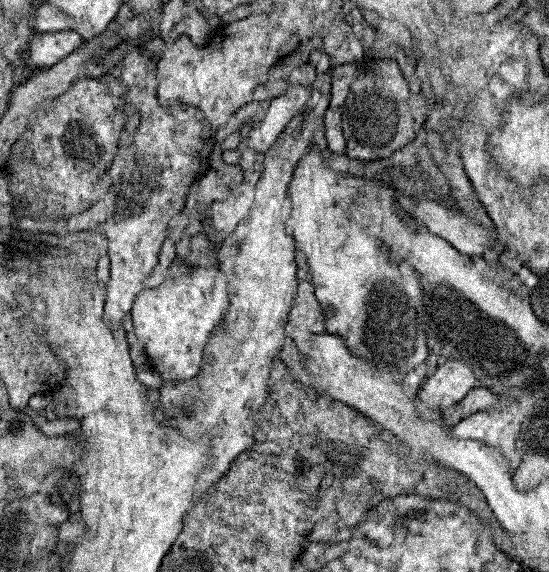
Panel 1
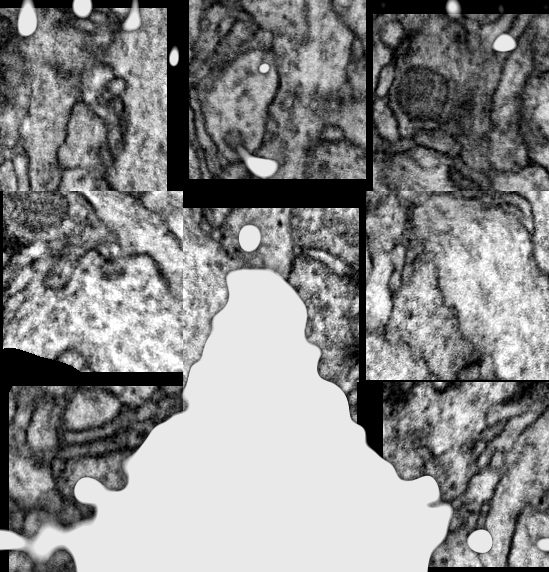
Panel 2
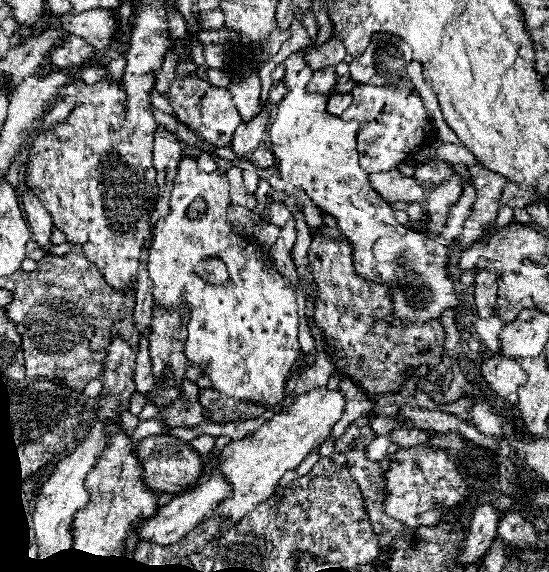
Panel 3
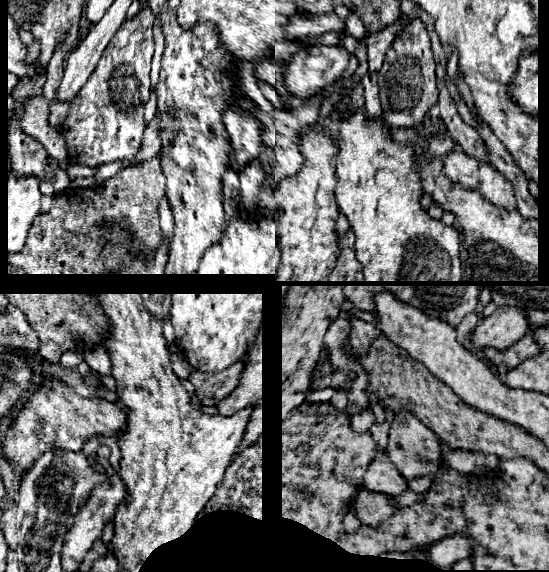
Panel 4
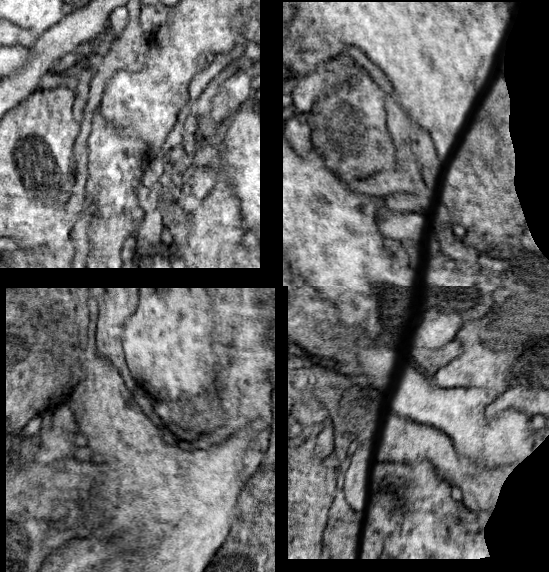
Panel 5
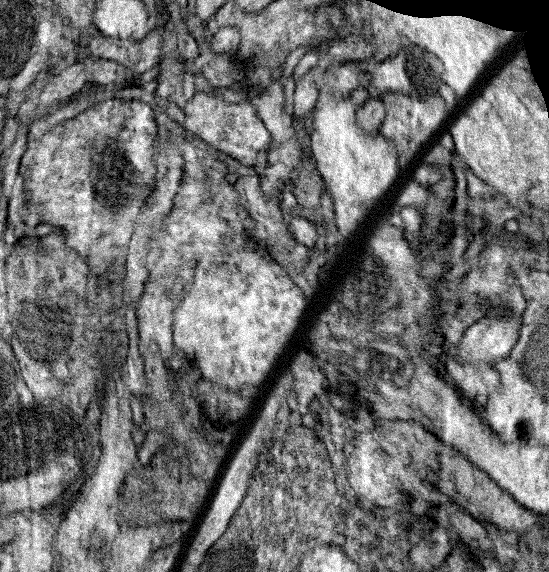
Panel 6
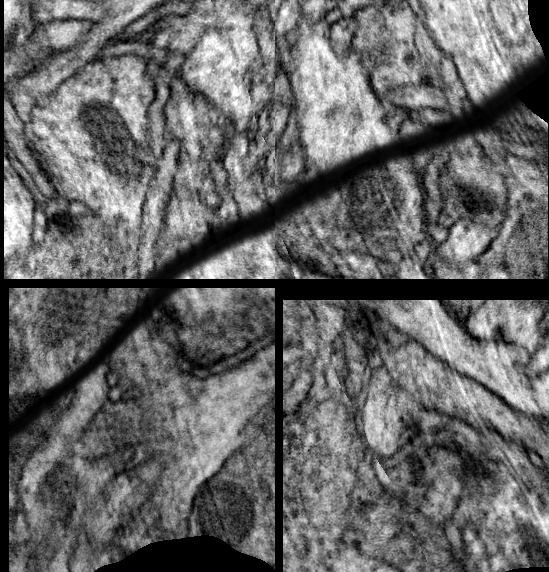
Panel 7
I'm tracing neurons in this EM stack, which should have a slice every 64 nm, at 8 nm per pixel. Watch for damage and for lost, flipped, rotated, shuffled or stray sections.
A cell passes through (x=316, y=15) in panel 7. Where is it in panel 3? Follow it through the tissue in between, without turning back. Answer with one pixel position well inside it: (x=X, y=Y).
(x=324, y=81)

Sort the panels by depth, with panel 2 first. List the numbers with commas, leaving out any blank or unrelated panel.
2, 1, 4, 5, 7, 6, 3

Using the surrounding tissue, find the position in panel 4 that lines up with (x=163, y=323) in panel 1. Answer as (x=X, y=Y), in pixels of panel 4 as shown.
(x=201, y=315)

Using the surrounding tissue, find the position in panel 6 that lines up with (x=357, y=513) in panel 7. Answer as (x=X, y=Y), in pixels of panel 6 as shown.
(x=339, y=518)

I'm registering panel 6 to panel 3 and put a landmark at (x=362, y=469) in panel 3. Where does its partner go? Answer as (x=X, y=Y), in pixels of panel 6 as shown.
(x=332, y=444)

